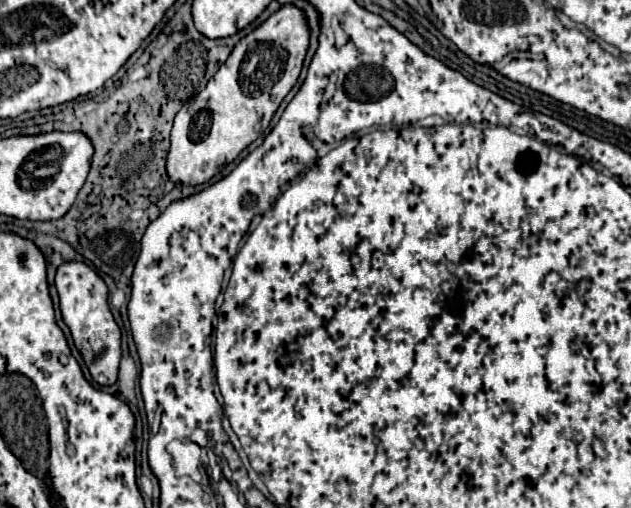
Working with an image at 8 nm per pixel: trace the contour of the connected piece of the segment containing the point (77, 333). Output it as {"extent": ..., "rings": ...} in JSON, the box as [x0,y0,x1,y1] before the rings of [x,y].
{"extent":[55,261,121,385],"rings":[[[67,261],[59,267],[55,275],[55,287],[59,293],[63,321],[71,329],[73,343],[83,355],[91,377],[99,385],[113,385],[117,381],[117,369],[121,359],[121,331],[109,309],[109,293],[105,281],[89,265],[81,261]]]}

